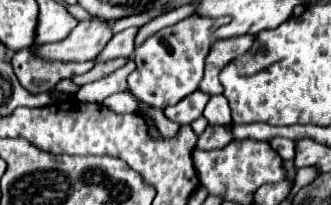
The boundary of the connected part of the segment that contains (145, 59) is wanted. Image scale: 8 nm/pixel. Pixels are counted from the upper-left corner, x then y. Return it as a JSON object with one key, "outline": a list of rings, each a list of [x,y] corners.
{"outline":[[[186,17],[176,25],[160,29],[156,35],[148,37],[144,45],[134,51],[136,69],[128,77],[130,91],[150,107],[164,109],[176,105],[180,99],[198,89],[200,77],[204,73],[204,57],[212,45],[212,21],[202,17]]]}

